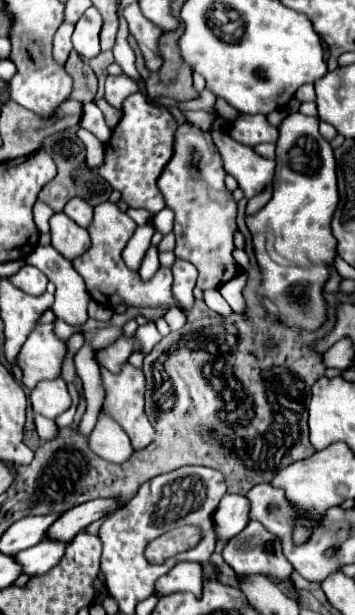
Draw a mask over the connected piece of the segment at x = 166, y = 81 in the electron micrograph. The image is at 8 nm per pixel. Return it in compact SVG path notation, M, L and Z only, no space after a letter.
M165 32L161 36L161 56L165 58L165 66L153 74L145 70L145 62L141 58L140 49L135 38L128 36L128 42L134 53L137 54L137 70L143 76L145 84L149 86L149 96L169 96L175 100L193 100L197 98L197 90L193 88L193 70L187 62L181 58L179 50L179 38L181 32Z

